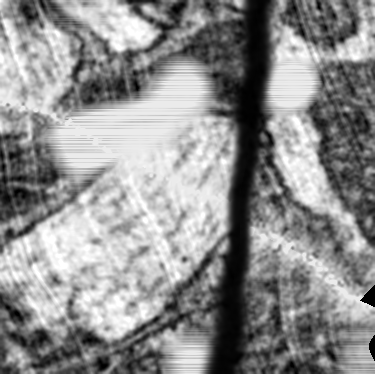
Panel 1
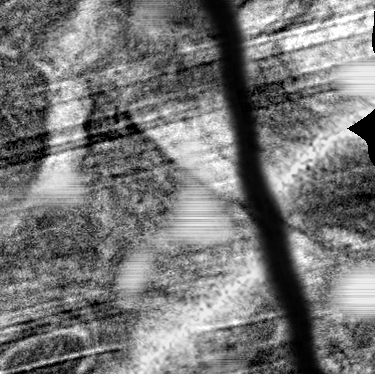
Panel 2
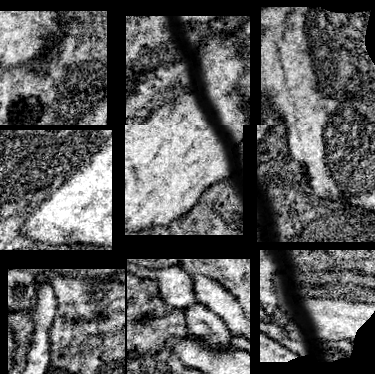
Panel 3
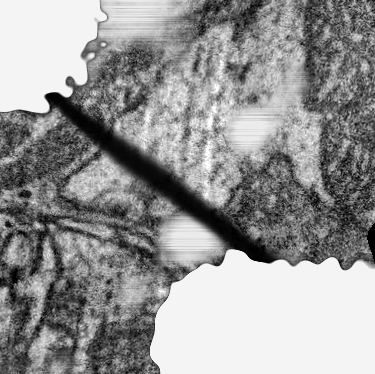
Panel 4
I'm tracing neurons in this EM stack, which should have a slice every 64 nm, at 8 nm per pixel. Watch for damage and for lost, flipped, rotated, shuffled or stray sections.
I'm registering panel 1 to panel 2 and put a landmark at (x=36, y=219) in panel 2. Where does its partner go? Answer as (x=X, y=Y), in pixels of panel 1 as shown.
(x=333, y=229)

